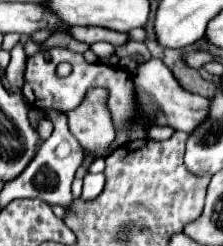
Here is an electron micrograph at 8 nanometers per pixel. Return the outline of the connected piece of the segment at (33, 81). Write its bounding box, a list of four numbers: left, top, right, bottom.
[23,48,141,144]

